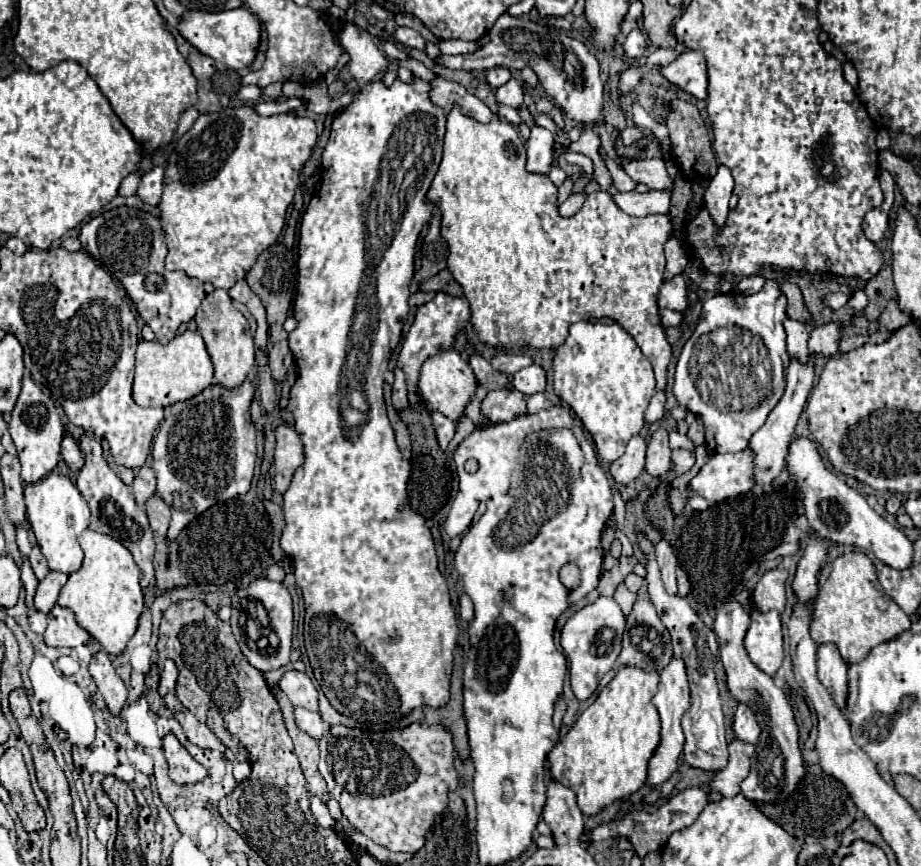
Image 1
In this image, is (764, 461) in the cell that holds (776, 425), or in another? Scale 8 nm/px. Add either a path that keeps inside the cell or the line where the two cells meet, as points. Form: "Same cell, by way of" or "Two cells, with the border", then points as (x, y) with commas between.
Same cell, by way of (777, 444)

